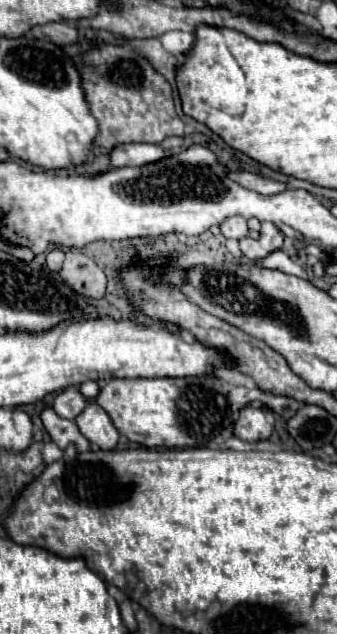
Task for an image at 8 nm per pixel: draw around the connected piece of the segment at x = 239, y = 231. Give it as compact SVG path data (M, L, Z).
M231 217L231 221L225 221L221 225L221 233L227 237L227 239L243 239L249 235L249 229L247 229L247 221L243 217Z

